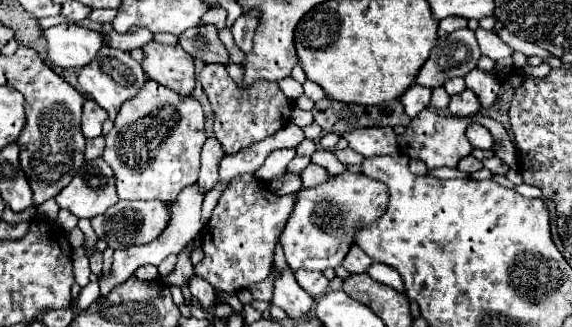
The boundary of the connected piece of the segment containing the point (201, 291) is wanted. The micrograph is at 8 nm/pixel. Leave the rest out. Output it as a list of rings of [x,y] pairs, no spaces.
[[[192,277],[192,279],[190,279],[190,293],[192,293],[192,297],[194,297],[204,309],[216,305],[216,303],[214,303],[214,299],[216,299],[214,287],[212,287],[208,281],[200,279],[200,277]]]

